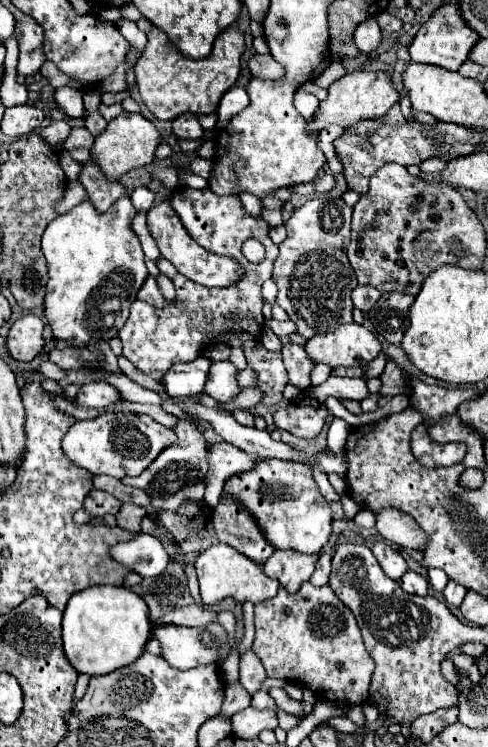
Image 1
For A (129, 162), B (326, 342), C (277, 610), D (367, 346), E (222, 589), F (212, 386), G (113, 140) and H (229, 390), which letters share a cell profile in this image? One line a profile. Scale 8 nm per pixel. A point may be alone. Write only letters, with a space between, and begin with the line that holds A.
A G
B D
C
E
F H

